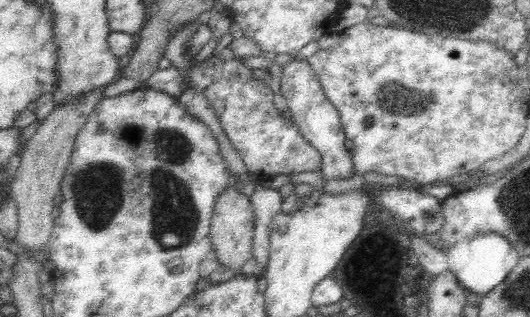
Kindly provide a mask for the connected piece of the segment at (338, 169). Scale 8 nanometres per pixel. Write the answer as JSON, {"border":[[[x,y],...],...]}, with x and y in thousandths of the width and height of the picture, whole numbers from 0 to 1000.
{"border":[[[551,183],[532,208],[528,233],[528,293],[543,331],[543,369],[564,397],[564,413],[581,451],[606,486],[604,546],[615,571],[634,562],[657,565],[672,549],[662,476],[653,467],[653,429],[642,397],[630,331],[615,312],[602,240],[591,224],[581,186]]]}

